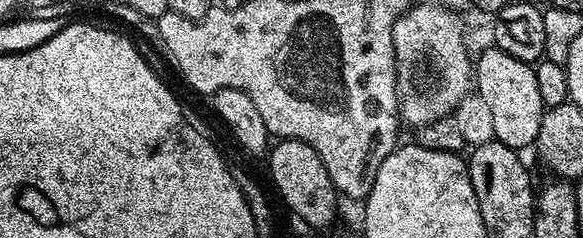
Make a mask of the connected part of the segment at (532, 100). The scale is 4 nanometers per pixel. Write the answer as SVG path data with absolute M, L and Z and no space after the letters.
M489 49L476 58L472 79L476 94L478 90L486 105L486 114L490 117L497 142L519 152L525 151L525 146L533 147L537 143L544 109L540 92L536 89L534 66L524 60L516 60L516 56L508 56L508 52L503 50Z

